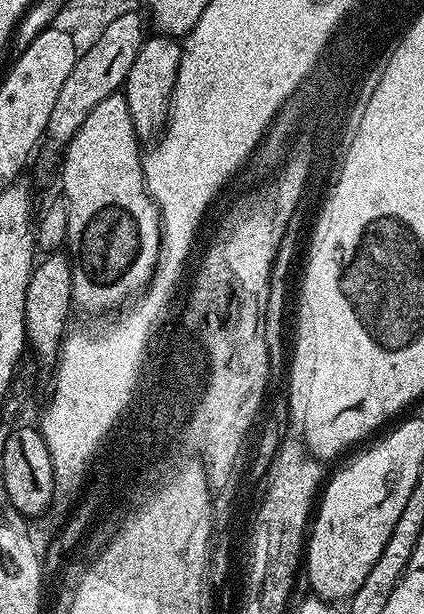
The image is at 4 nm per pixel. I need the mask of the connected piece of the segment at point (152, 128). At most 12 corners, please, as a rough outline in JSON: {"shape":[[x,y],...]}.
{"shape":[[143,44],[124,95],[140,138],[166,127],[182,44]]}

